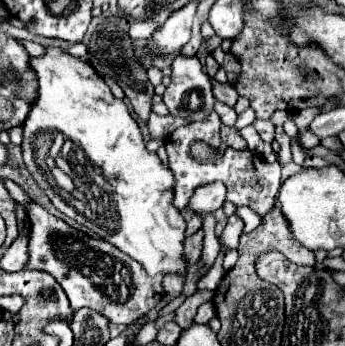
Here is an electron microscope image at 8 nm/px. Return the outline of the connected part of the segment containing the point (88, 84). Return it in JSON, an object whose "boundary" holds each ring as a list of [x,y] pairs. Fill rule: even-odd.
{"boundary":[[[47,47],[45,55],[31,57],[29,63],[39,87],[29,117],[23,123],[21,149],[23,161],[33,179],[61,213],[139,261],[149,275],[183,273],[185,219],[173,205],[173,173],[161,165],[155,153],[145,149],[139,125],[131,117],[123,99],[113,97],[111,89],[91,63],[73,57],[59,47]]]}

